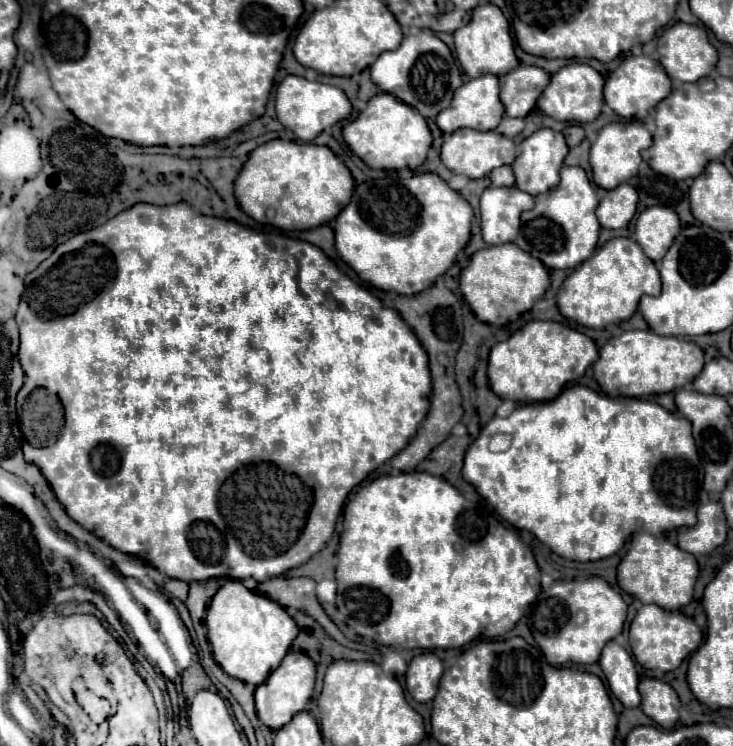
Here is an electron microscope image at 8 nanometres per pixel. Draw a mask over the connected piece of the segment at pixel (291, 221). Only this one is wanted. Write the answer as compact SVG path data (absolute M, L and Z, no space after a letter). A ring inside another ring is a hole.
M269 140L261 146L257 146L251 154L249 160L243 164L241 172L235 178L235 198L239 202L239 208L251 216L253 220L261 224L269 224L281 230L309 230L321 224L331 222L343 206L351 200L353 194L353 176L349 168L327 148L327 146L317 146L317 144L299 144L293 140Z

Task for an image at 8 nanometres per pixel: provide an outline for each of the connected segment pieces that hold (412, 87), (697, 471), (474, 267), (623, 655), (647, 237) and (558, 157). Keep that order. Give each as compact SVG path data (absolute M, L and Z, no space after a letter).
M419 32L419 34L409 34L403 38L401 46L397 50L391 52L383 52L373 64L371 64L371 80L377 84L379 90L387 92L387 94L395 94L399 100L407 102L409 106L413 106L417 112L423 114L423 118L429 124L431 136L433 136L433 144L429 150L427 160L415 170L417 174L423 172L435 172L439 174L445 182L449 182L453 178L453 172L447 170L443 166L443 162L439 160L439 146L443 142L443 134L435 124L435 116L447 108L451 104L453 92L463 84L461 82L461 72L451 56L451 50L431 32Z
M569 386L565 388L559 398L553 398L551 402L537 402L537 404L514 403L509 408L507 402L503 402L491 422L481 430L477 440L469 446L465 454L465 466L463 466L463 478L475 486L475 490L497 510L497 514L507 520L511 526L519 530L529 530L535 534L545 546L549 546L555 554L577 560L577 562L589 562L589 560L601 560L607 556L613 556L619 552L625 544L625 540L639 528L647 528L651 534L661 534L665 530L693 526L695 524L695 512L699 508L699 490L703 480L703 468L695 450L695 442L691 436L691 422L687 418L675 416L667 412L663 406L651 400L643 398L609 398L601 396L595 390L587 386Z
M513 242L477 250L459 276L459 290L477 320L495 326L515 322L523 312L533 308L547 288L549 270L537 258L531 258L531 254L519 250L519 246Z
M611 640L603 648L599 664L609 682L609 690L621 700L621 704L625 708L639 706L641 702L641 696L637 692L639 678L637 678L633 658L627 654L627 650Z
M651 206L639 214L633 240L637 240L637 244L653 262L659 262L669 250L679 230L679 216L671 208Z
M541 128L541 130L533 132L529 138L525 138L519 144L517 158L513 162L515 186L519 190L527 192L527 194L533 194L533 196L555 188L559 184L559 168L563 166L567 152L569 152L569 148L567 148L561 132L555 132L555 130L549 130L549 128Z

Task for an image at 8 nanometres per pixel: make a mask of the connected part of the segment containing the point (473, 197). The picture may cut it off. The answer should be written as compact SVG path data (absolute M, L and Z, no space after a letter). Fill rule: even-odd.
M489 178L471 180L471 182L461 190L461 196L471 204L471 208L473 208L475 212L479 212L479 188L481 188L481 192L483 192L483 190L485 190L485 188L489 188L489 186L491 186Z

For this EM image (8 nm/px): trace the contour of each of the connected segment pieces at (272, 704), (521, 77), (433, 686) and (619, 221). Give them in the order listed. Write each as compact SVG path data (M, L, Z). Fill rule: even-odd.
M289 652L283 658L283 662L279 664L279 668L275 668L271 672L267 682L263 682L255 690L255 708L257 708L259 720L265 726L269 726L271 730L283 728L293 718L293 714L305 710L305 704L309 702L309 698L313 694L313 684L315 684L315 664L313 664L313 660L303 652Z
M519 66L505 76L501 84L501 102L509 116L525 118L545 90L549 74L537 66Z
M433 652L415 656L409 662L409 668L405 674L407 692L417 702L429 702L437 694L441 674L443 674L443 664Z
M631 184L609 190L597 208L597 218L603 228L625 228L637 210L637 192Z

